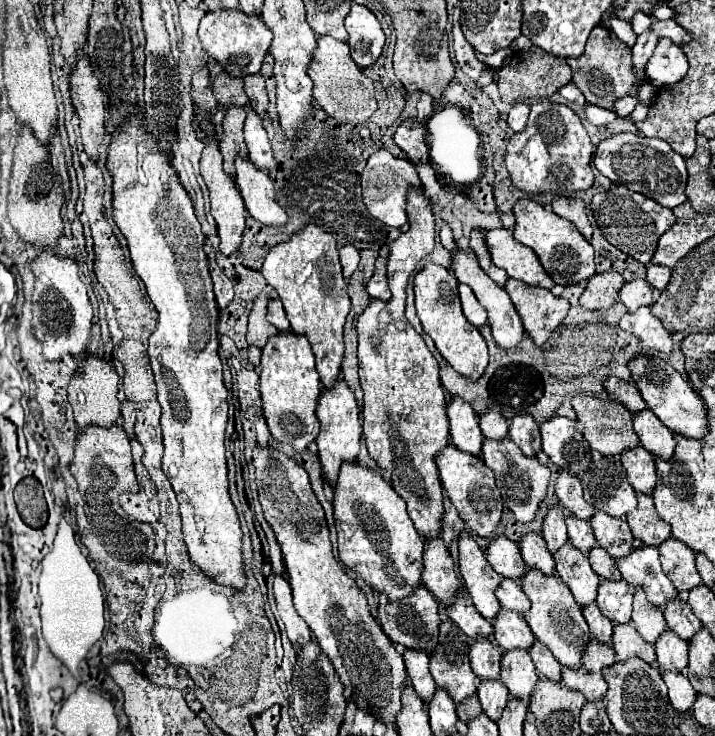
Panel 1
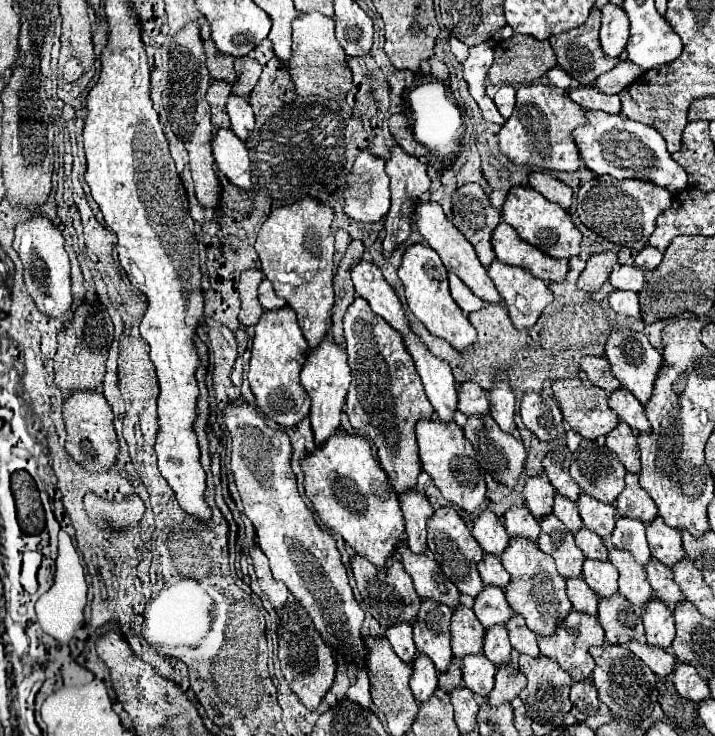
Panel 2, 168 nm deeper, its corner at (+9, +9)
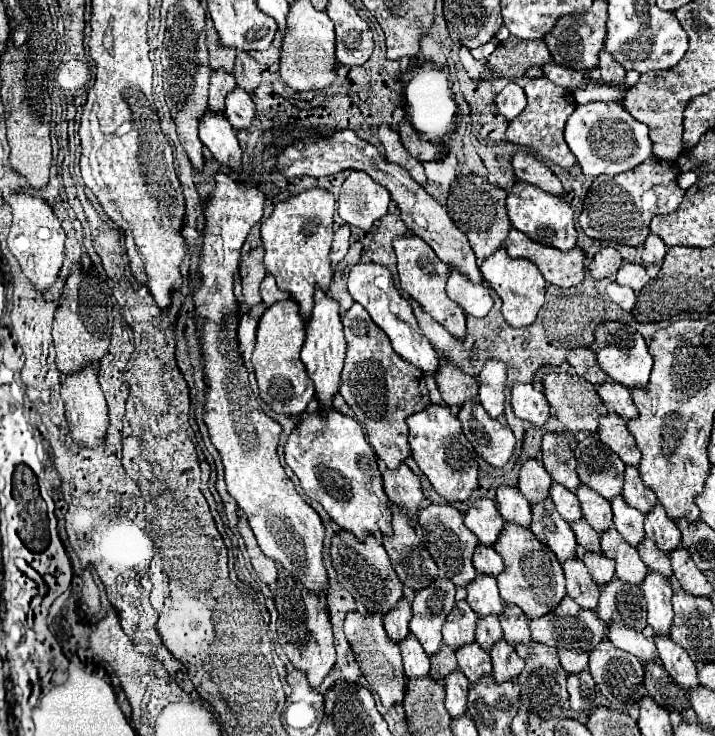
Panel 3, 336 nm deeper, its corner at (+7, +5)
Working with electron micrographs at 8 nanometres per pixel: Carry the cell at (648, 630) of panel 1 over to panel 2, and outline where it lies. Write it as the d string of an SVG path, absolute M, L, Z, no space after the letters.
M609 546L609 562L619 570L621 594L629 602L633 602L637 606L645 606L653 594L653 590L647 582L645 568L641 564L637 564L635 558L631 554L627 554L627 550L617 550L615 546Z

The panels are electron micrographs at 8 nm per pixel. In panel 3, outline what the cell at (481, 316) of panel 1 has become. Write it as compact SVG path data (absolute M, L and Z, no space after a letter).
M451 270L451 276L447 280L447 296L455 304L459 304L465 314L477 318L483 318L493 306L487 284L473 284L457 270Z

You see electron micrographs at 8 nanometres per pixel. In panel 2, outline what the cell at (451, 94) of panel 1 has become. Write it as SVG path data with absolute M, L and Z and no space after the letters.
M431 58L431 60L427 60L429 62L429 66L431 66L431 74L435 76L435 78L439 78L439 80L447 80L449 78L449 70L447 70L447 64L445 62L441 62L439 58Z

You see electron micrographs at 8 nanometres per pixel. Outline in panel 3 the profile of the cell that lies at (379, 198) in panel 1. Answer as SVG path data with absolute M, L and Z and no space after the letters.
M353 170L339 192L339 216L345 224L371 230L373 222L387 214L389 190L375 182L369 174Z

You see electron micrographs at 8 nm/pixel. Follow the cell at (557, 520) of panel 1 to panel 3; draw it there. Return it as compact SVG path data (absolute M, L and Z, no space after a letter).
M527 460L521 466L517 488L529 500L529 504L539 504L545 498L549 498L551 478L539 460Z

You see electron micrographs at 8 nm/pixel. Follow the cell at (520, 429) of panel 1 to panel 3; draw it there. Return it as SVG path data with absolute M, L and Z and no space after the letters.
M489 360L479 374L479 402L491 418L503 416L505 410L507 366L499 360Z

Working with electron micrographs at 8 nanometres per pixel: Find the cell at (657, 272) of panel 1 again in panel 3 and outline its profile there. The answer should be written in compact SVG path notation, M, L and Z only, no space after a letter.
M649 234L645 244L643 244L643 264L655 264L661 266L663 258L665 258L667 246L663 244L663 240L657 234Z

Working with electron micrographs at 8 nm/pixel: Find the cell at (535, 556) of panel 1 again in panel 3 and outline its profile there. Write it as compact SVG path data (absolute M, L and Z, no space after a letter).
M499 486L497 488L497 508L505 522L519 524L523 528L531 526L531 504L523 494L519 494L517 488L511 486Z

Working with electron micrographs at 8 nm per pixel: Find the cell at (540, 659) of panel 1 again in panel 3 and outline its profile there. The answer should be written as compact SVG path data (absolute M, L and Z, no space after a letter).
M505 606L503 614L499 616L503 636L513 646L517 644L529 644L531 642L531 630L529 630L529 618L517 608L517 606Z

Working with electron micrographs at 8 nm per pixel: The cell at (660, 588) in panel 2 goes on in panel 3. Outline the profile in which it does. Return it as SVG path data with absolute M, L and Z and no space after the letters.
M645 538L645 540L639 544L637 550L639 550L641 560L647 564L649 570L655 570L655 572L659 572L659 574L665 576L665 578L671 578L671 576L673 576L669 556L663 554L663 552L655 546L655 542L649 542L649 538Z

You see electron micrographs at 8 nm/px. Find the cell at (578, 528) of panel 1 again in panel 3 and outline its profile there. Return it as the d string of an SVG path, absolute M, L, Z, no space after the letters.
M553 484L551 486L551 500L557 508L557 512L561 514L561 518L569 524L581 520L581 506L579 506L579 500L573 492L569 492L567 488L563 488L561 484Z

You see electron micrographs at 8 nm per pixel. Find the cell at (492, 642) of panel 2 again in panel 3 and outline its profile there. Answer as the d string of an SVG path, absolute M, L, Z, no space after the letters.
M487 616L487 618L479 618L479 630L475 634L475 642L483 648L483 650L491 650L497 642L503 640L503 630L499 624L497 616Z

